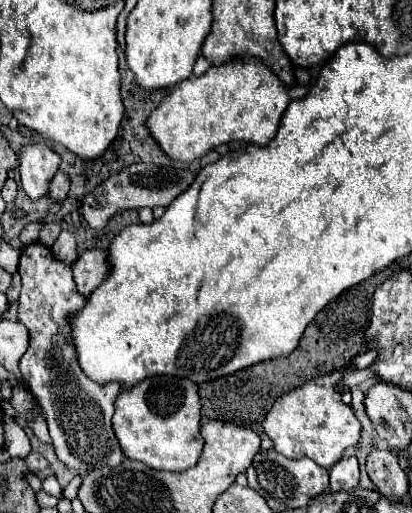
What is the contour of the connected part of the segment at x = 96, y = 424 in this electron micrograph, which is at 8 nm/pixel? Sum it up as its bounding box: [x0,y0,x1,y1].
[19,243,125,473]

